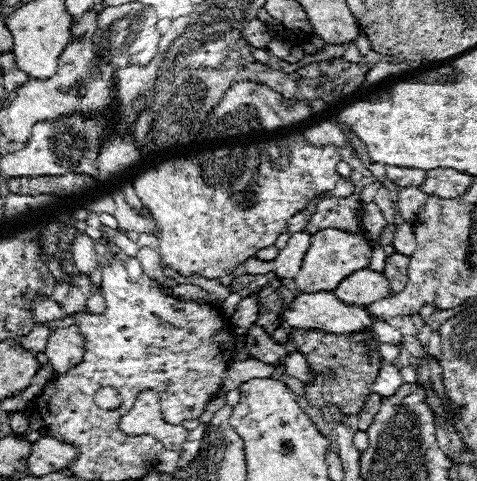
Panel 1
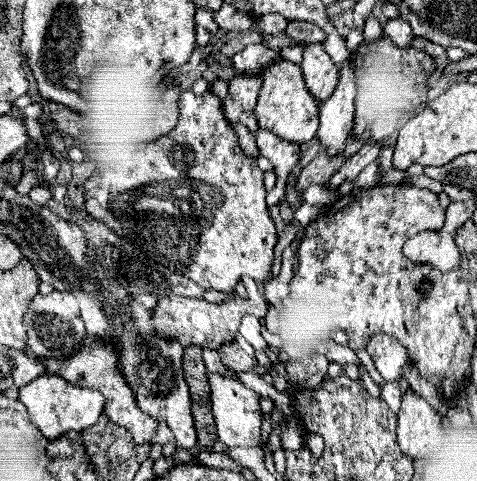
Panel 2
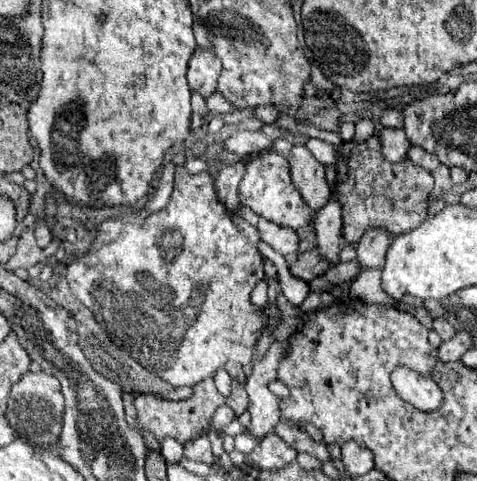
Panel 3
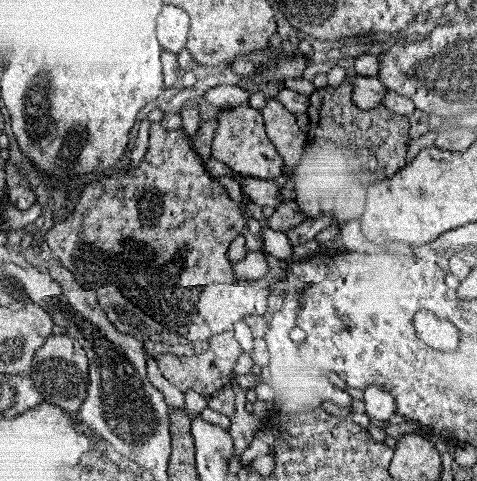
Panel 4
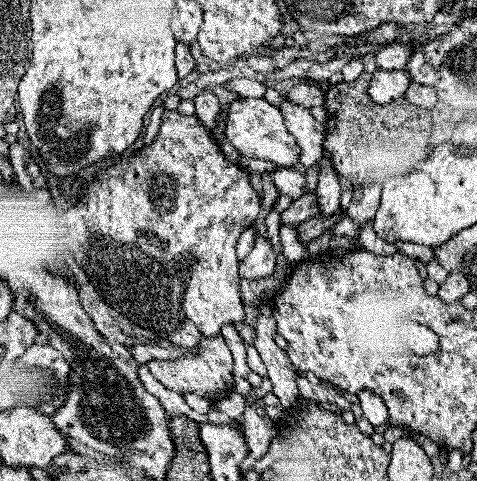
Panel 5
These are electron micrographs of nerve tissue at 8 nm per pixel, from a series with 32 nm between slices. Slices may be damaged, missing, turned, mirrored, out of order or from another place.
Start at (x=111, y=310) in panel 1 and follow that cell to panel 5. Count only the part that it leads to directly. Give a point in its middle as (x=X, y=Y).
(x=337, y=326)

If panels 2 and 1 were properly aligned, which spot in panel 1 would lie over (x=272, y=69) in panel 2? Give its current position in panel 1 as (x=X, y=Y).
(x=363, y=240)

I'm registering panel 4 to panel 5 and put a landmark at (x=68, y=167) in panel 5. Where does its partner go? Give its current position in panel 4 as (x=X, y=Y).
(x=59, y=183)

